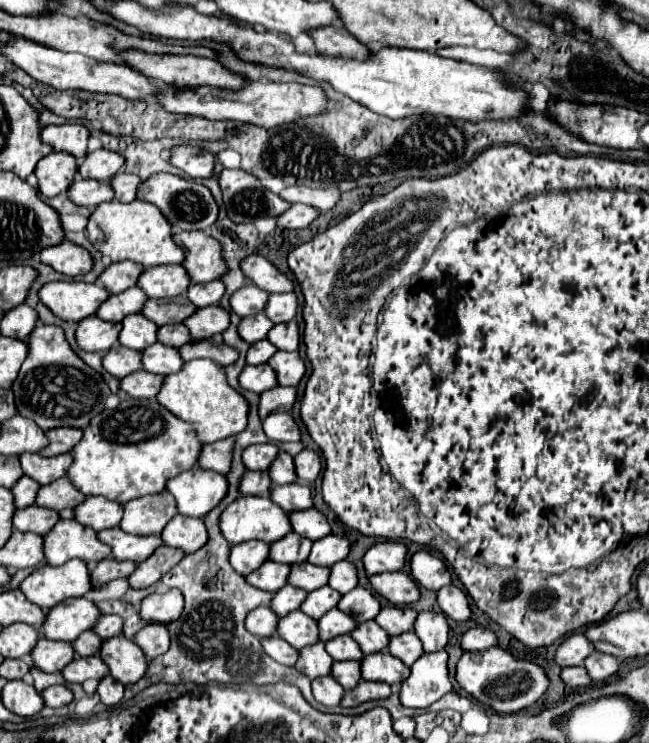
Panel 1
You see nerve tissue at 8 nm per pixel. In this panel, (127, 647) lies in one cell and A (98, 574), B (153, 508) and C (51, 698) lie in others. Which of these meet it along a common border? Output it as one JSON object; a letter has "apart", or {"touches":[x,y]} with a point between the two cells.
{"A":"apart","B":"apart","C":"apart"}

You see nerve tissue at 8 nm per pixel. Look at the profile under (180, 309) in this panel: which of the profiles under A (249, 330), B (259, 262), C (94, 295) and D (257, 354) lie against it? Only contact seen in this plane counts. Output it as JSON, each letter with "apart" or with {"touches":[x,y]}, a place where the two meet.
{"A":"apart","B":"apart","C":"apart","D":"apart"}

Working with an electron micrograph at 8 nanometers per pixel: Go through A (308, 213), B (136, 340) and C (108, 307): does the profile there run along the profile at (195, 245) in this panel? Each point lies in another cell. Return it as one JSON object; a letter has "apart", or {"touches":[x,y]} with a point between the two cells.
{"A":"apart","B":"apart","C":"apart"}

